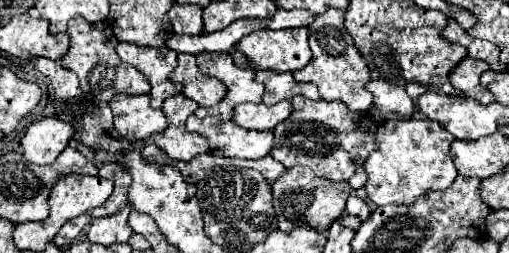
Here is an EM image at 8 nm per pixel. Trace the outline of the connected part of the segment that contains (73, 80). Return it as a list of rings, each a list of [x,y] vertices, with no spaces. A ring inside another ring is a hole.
[[[36,58],[36,68],[50,80],[50,84],[56,90],[56,100],[68,102],[82,96],[82,90],[78,86],[78,76],[66,68],[60,66],[60,62],[48,60],[48,58]]]

